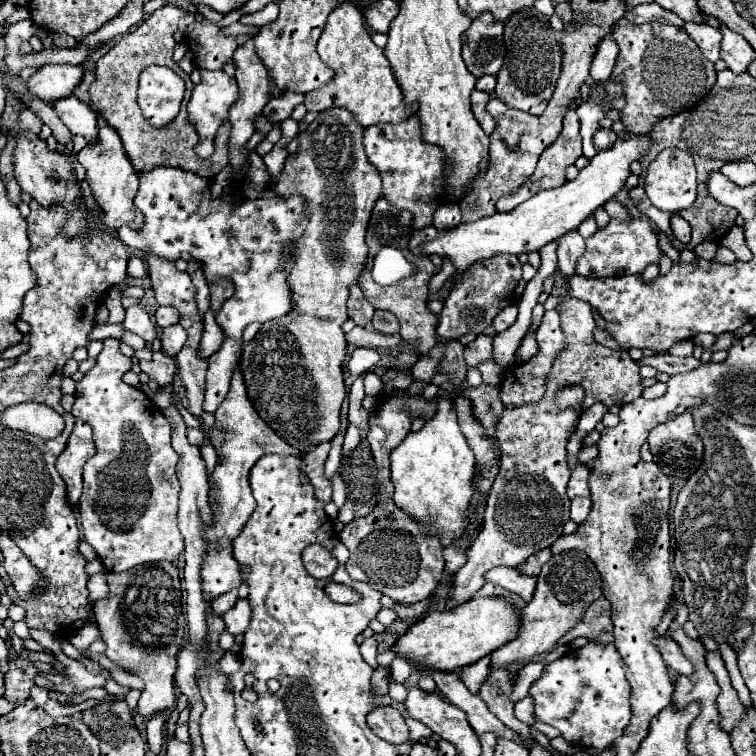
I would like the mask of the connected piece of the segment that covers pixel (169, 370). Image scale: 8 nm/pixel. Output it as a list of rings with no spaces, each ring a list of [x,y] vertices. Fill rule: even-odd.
[[[162,351],[152,353],[152,359],[150,359],[150,361],[140,361],[140,369],[142,369],[150,379],[156,379],[158,385],[168,385],[168,383],[172,383],[174,373],[176,373],[174,359],[168,357],[168,355],[164,355]]]

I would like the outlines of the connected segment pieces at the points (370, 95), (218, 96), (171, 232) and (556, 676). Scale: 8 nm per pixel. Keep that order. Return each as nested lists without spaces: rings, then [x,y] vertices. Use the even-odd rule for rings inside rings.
[[[350,1],[334,7],[328,15],[326,27],[318,39],[318,55],[328,67],[334,69],[336,75],[328,85],[324,85],[324,89],[316,89],[316,93],[306,93],[304,105],[308,111],[318,113],[328,107],[344,107],[356,115],[356,121],[362,127],[370,127],[372,123],[382,121],[396,123],[418,111],[416,103],[404,101],[404,93],[394,77],[384,49],[372,43],[364,15]]]
[[[200,71],[201,81],[194,87],[190,103],[188,103],[188,121],[200,134],[200,141],[194,148],[195,153],[202,159],[207,159],[214,152],[214,135],[218,127],[228,119],[228,109],[238,99],[238,85],[234,77],[228,77],[224,71]]]
[[[156,167],[144,175],[140,175],[140,189],[134,199],[134,205],[144,215],[144,227],[141,231],[133,231],[128,227],[122,227],[118,231],[118,237],[128,247],[134,249],[148,249],[164,259],[176,261],[180,253],[190,253],[194,261],[202,265],[206,283],[212,285],[216,279],[228,279],[232,281],[234,295],[228,297],[222,307],[216,311],[216,323],[224,331],[224,343],[222,347],[208,357],[208,375],[206,375],[206,399],[204,399],[204,411],[214,413],[220,403],[224,401],[230,379],[234,369],[238,367],[240,353],[244,347],[242,331],[250,323],[266,323],[270,319],[288,315],[294,307],[292,303],[292,289],[288,285],[288,273],[292,271],[294,257],[292,257],[292,241],[296,241],[310,217],[306,215],[306,199],[302,195],[290,195],[290,197],[278,197],[272,189],[266,189],[262,197],[258,199],[242,199],[242,203],[226,203],[222,197],[214,199],[210,191],[210,179],[198,177],[196,173],[190,173],[180,168]]]
[[[588,643],[582,649],[552,661],[542,677],[530,687],[534,697],[534,717],[560,731],[560,735],[582,747],[604,751],[618,739],[630,721],[630,685],[624,677],[626,663],[614,645]]]

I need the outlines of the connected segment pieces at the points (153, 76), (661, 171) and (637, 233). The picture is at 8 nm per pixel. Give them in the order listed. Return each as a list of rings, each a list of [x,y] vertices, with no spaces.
[[[148,67],[140,75],[138,105],[152,125],[164,127],[178,115],[184,92],[184,81],[172,69]]]
[[[664,149],[650,163],[644,187],[646,187],[648,199],[652,201],[654,207],[658,207],[662,211],[670,211],[670,213],[686,209],[696,199],[696,169],[694,169],[692,155],[688,155],[682,149]]]
[[[642,217],[630,219],[610,219],[604,229],[598,229],[586,239],[586,251],[576,261],[576,273],[582,277],[608,277],[616,273],[638,275],[648,265],[658,265],[662,259],[662,249],[658,245],[658,231],[654,225]]]

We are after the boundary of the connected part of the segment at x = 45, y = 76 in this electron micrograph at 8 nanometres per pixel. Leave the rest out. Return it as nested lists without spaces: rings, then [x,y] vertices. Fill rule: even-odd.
[[[44,65],[26,83],[42,101],[52,103],[60,97],[72,95],[72,85],[80,81],[80,73],[82,67],[76,65]]]

